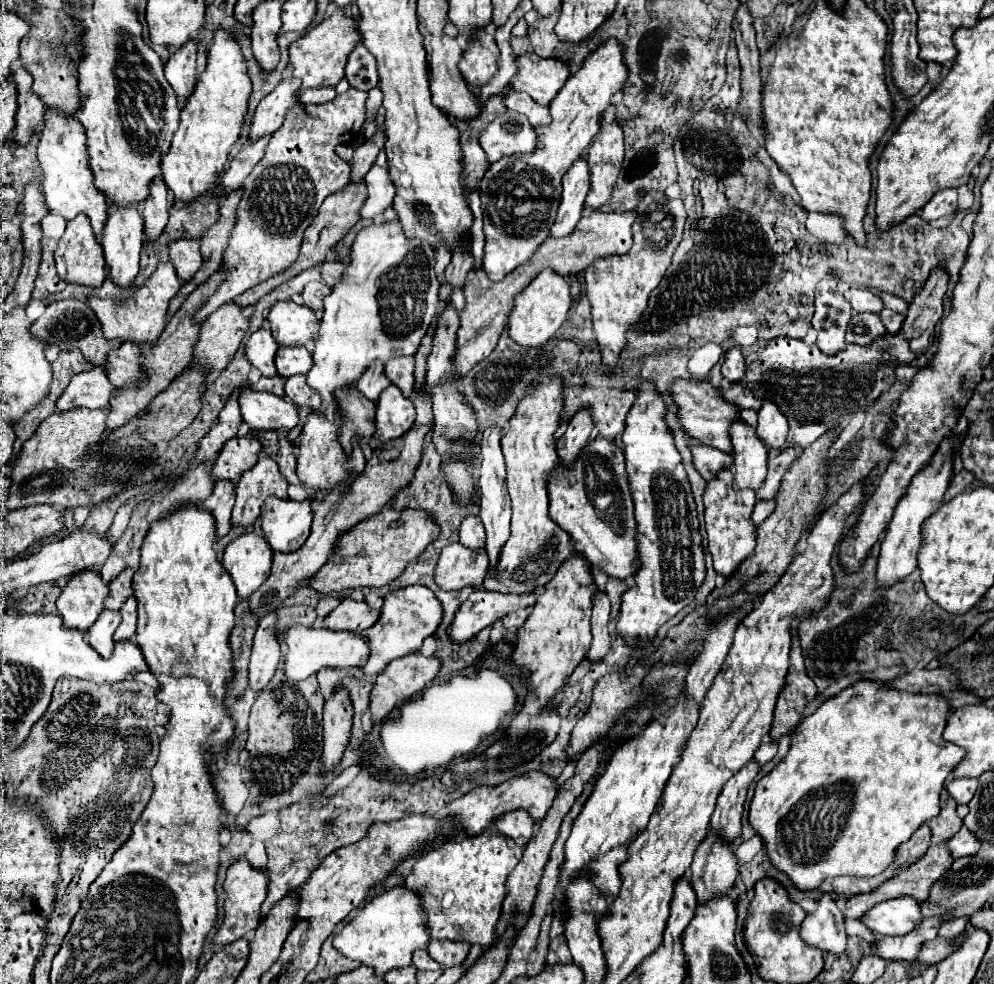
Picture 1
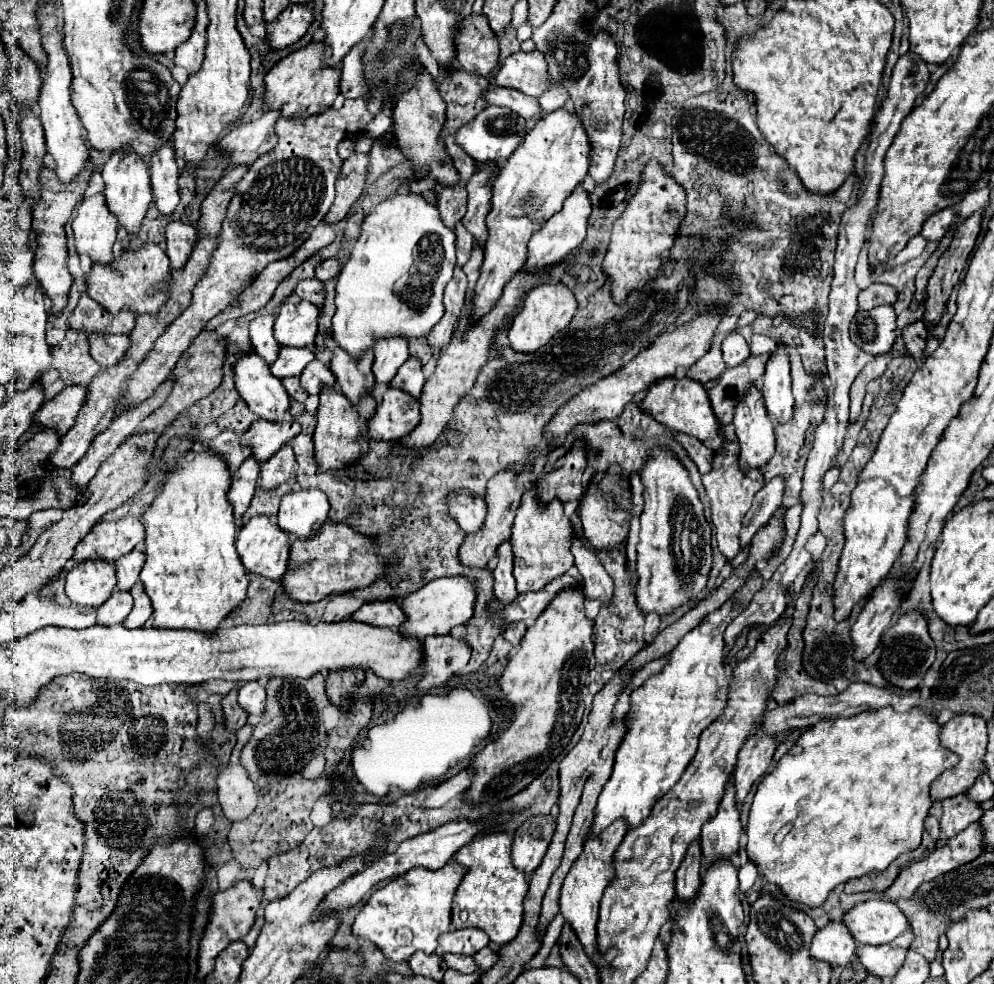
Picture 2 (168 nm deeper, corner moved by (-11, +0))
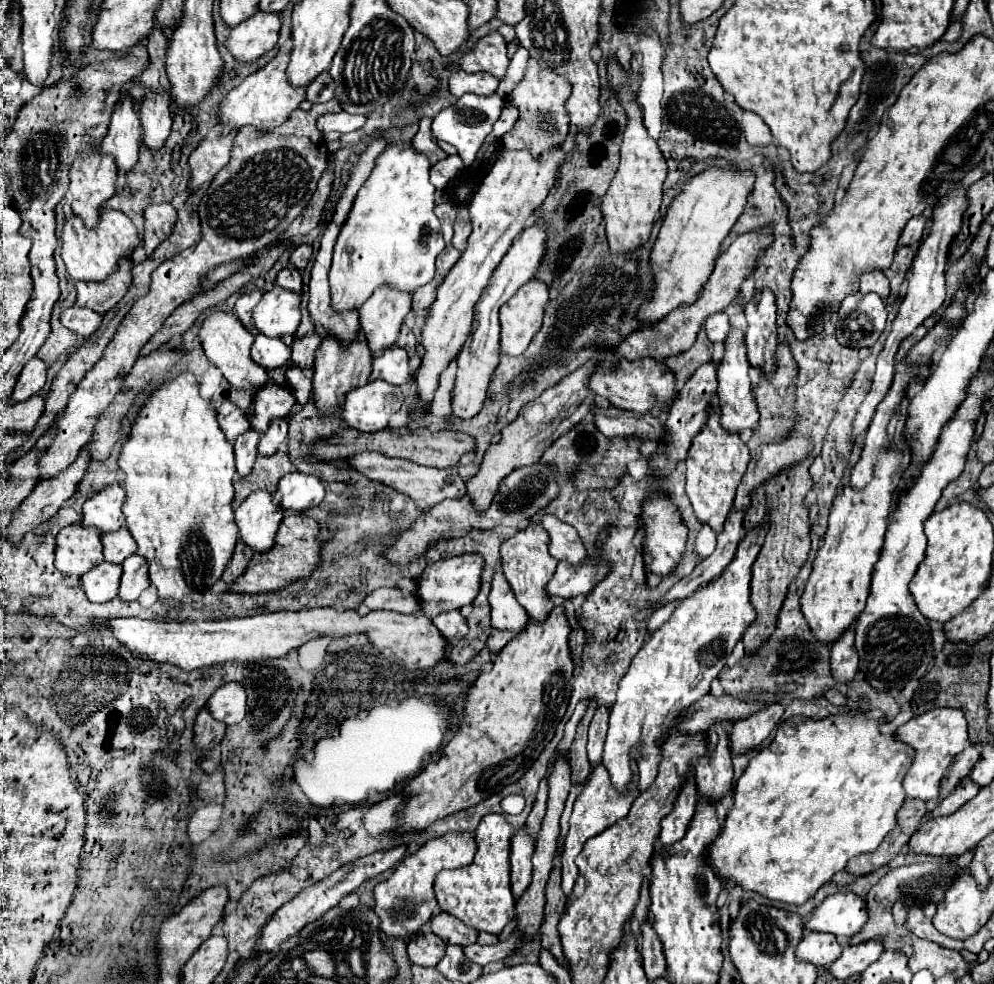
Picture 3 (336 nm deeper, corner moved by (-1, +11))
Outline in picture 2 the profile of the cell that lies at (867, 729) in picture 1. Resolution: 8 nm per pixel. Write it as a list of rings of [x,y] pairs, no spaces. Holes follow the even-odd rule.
[[[890,706],[878,708],[878,710],[860,712],[860,714],[852,716],[852,718],[822,720],[820,724],[804,730],[800,734],[800,738],[794,742],[794,746],[780,758],[776,768],[772,772],[768,772],[760,780],[760,784],[756,788],[756,794],[754,794],[754,800],[752,800],[752,806],[750,806],[750,816],[748,816],[748,826],[746,826],[746,836],[748,836],[748,840],[746,840],[746,854],[748,854],[748,860],[756,864],[758,874],[766,882],[776,884],[788,900],[800,902],[800,904],[810,906],[810,908],[816,908],[816,906],[824,904],[824,900],[828,898],[828,894],[836,886],[846,884],[848,880],[864,876],[868,872],[882,872],[900,854],[916,850],[920,846],[920,840],[922,840],[924,820],[926,820],[928,810],[932,806],[930,784],[932,784],[932,780],[936,780],[936,776],[940,776],[940,772],[944,772],[944,770],[948,770],[948,768],[958,764],[958,756],[956,754],[952,754],[948,750],[942,750],[938,746],[940,744],[938,742],[938,734],[940,734],[940,726],[938,726],[938,722],[930,714],[924,714],[918,708],[912,708],[910,712],[898,714]]]

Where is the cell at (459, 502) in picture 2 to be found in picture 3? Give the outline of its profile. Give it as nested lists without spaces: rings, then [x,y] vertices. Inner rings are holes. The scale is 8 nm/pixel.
[[[358,453],[358,455],[350,457],[348,463],[352,467],[356,467],[360,473],[364,473],[368,479],[382,481],[382,483],[398,489],[400,493],[410,495],[414,501],[422,503],[426,509],[438,505],[444,499],[462,499],[466,495],[466,483],[460,479],[456,467],[450,467],[450,469],[422,467],[422,465],[416,465],[406,459],[390,459],[382,453]]]

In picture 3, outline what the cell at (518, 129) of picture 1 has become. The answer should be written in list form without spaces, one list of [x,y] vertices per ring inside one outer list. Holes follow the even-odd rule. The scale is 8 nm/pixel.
[[[466,93],[458,99],[458,103],[450,105],[448,109],[442,109],[434,121],[432,121],[432,133],[436,139],[446,141],[450,145],[454,145],[458,149],[458,155],[464,161],[464,167],[470,167],[476,159],[478,149],[482,147],[482,143],[486,141],[486,137],[492,131],[492,125],[498,121],[500,117],[500,109],[502,109],[504,99],[500,95],[492,95],[492,97],[478,97],[474,93]]]

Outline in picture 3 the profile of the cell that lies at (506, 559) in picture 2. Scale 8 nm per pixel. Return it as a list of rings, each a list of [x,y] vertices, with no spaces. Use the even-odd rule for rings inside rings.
[[[502,571],[494,573],[494,583],[488,601],[492,607],[492,627],[520,633],[528,623],[528,611],[522,605],[518,605]]]

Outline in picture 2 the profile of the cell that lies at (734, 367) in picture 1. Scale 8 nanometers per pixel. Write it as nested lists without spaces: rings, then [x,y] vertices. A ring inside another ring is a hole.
[[[732,332],[732,334],[728,334],[724,338],[724,342],[722,342],[722,358],[724,358],[726,366],[734,368],[736,364],[742,364],[748,356],[750,356],[748,344],[738,332]]]

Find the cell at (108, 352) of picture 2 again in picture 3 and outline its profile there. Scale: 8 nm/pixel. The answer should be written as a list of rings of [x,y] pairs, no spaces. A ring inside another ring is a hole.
[[[70,307],[62,313],[62,325],[68,327],[70,331],[74,331],[76,335],[84,337],[84,339],[90,339],[96,331],[98,331],[98,325],[102,323],[102,315],[90,311],[90,309],[82,309],[82,307]]]

